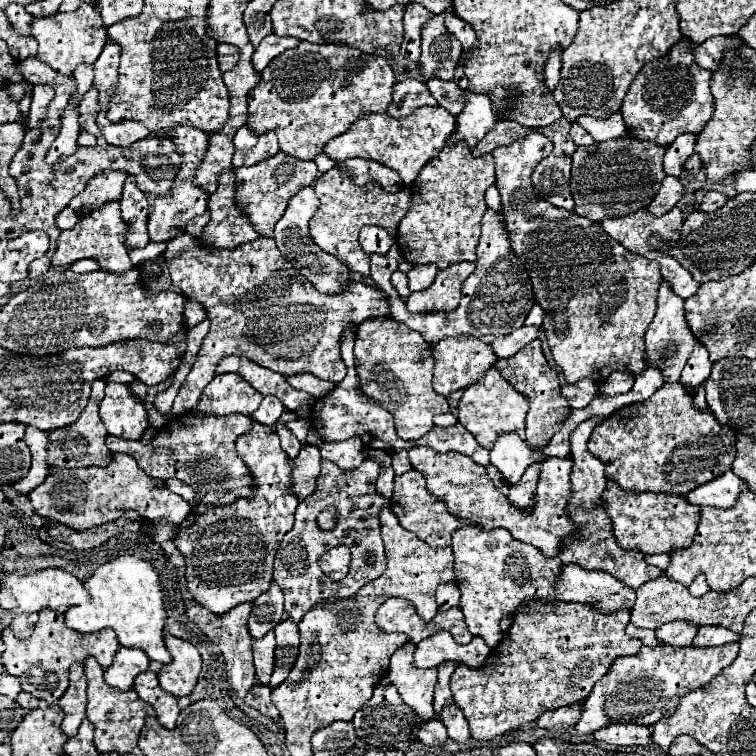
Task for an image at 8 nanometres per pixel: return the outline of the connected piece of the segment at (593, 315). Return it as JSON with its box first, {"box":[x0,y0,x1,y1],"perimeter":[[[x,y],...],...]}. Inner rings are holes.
{"box":[492,131,662,383],"perimeter":[[[532,131],[512,145],[492,151],[496,159],[496,189],[502,197],[502,223],[508,231],[514,253],[530,275],[536,303],[544,309],[542,329],[546,333],[552,359],[562,369],[568,383],[576,383],[584,377],[604,383],[604,379],[608,379],[614,371],[638,375],[644,371],[644,333],[656,313],[656,297],[662,281],[660,265],[616,243],[600,223],[554,207],[536,195],[530,175],[550,153],[552,143],[539,131]]]}

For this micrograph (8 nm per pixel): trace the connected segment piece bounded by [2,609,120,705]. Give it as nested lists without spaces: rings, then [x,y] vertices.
[[[52,609],[40,611],[40,621],[34,627],[34,633],[30,639],[20,641],[14,637],[10,629],[4,629],[2,641],[6,645],[6,651],[2,655],[2,663],[6,671],[10,675],[16,675],[22,681],[22,691],[34,695],[36,699],[44,699],[50,705],[56,705],[58,699],[68,689],[68,669],[72,663],[84,661],[90,655],[90,657],[96,657],[98,663],[106,669],[112,665],[112,659],[120,649],[120,643],[114,631],[96,631],[92,635],[80,635],[78,631],[72,631],[64,625],[62,613]]]

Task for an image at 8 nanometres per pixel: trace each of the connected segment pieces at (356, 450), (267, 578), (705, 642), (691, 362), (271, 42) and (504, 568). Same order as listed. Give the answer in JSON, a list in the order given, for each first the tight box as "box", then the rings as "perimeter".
[{"box":[320,437,368,469],"perimeter":[[[356,437],[344,441],[344,443],[322,443],[320,453],[322,453],[322,459],[336,461],[336,465],[344,467],[344,469],[358,467],[368,457],[368,449],[364,449],[360,439],[356,439]]]},{"box":[174,423,298,615],"perimeter":[[[254,423],[248,433],[238,437],[236,451],[256,481],[254,499],[238,499],[224,507],[192,507],[188,519],[178,527],[174,541],[188,565],[186,581],[190,595],[216,615],[240,603],[254,601],[270,589],[276,549],[282,537],[292,529],[294,511],[298,507],[298,499],[292,491],[292,463],[282,451],[272,427]]]},{"box":[694,627,740,647],"perimeter":[[[700,627],[694,637],[694,647],[714,647],[714,645],[726,645],[732,641],[740,641],[740,633],[722,629],[722,627]]]},{"box":[680,343,712,391],"perimeter":[[[696,343],[694,347],[694,353],[692,357],[688,359],[684,371],[682,371],[682,377],[680,377],[680,383],[688,389],[688,391],[694,391],[696,387],[700,387],[708,375],[710,375],[710,369],[712,369],[712,363],[708,359],[708,351],[704,351],[704,347],[700,347]]]},{"box":[252,33,300,73],"perimeter":[[[274,33],[268,35],[268,37],[256,47],[256,51],[254,51],[254,55],[252,55],[252,65],[254,65],[254,69],[256,69],[258,73],[262,73],[264,67],[266,67],[276,55],[284,53],[286,49],[296,47],[298,43],[300,43],[298,39],[284,39],[284,37],[274,35]]]},{"box":[452,525,636,649],"perimeter":[[[464,525],[458,531],[454,531],[454,535],[452,535],[452,551],[454,551],[454,559],[456,559],[456,585],[462,591],[460,609],[464,613],[466,625],[468,625],[470,633],[474,637],[482,637],[490,649],[494,649],[500,643],[500,639],[504,637],[504,633],[500,631],[500,625],[498,625],[500,619],[504,615],[508,615],[508,611],[514,613],[524,599],[544,599],[544,601],[552,599],[552,601],[566,601],[566,603],[582,603],[582,605],[590,605],[590,607],[598,609],[604,615],[620,611],[620,609],[630,611],[634,607],[636,591],[628,591],[628,587],[624,587],[624,583],[620,583],[616,577],[608,575],[606,571],[584,569],[576,563],[564,565],[560,561],[560,557],[544,559],[540,549],[514,539],[506,529],[484,531],[478,525]]]}]

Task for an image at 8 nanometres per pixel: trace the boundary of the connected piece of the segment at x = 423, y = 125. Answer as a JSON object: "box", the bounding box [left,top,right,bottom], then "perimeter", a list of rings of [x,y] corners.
{"box":[324,107,456,185],"perimeter":[[[420,107],[404,119],[394,119],[386,113],[370,113],[356,119],[356,123],[352,123],[346,133],[338,135],[336,139],[330,139],[324,147],[324,153],[336,163],[342,163],[352,157],[382,163],[398,171],[406,185],[412,185],[420,173],[420,167],[432,161],[446,145],[446,139],[454,131],[454,125],[456,117],[444,111],[442,107]]]}

